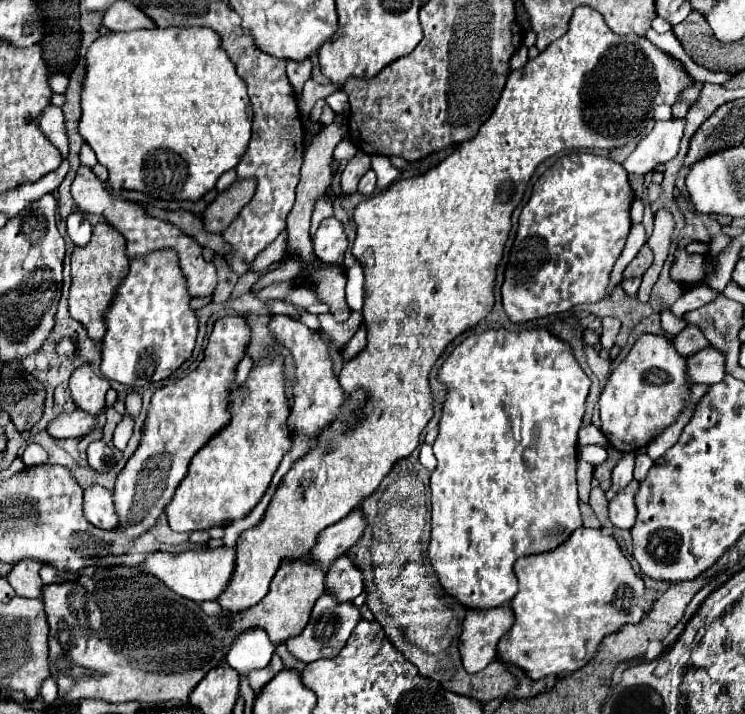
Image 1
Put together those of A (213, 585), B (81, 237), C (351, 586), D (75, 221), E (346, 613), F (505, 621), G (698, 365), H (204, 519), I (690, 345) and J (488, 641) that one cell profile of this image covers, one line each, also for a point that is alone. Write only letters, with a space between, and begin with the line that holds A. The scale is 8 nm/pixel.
A
B D
C
E
F J
G
H
I

